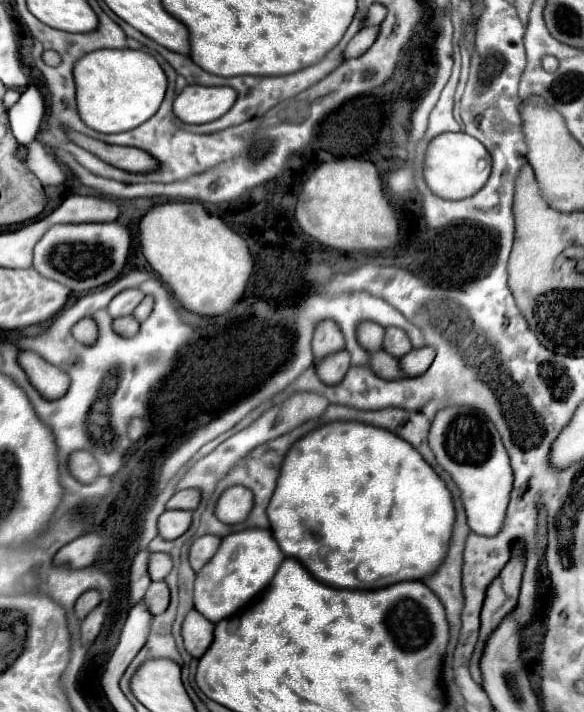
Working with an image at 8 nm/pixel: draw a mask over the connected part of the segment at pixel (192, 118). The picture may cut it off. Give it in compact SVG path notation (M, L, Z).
M188 85L174 99L174 115L184 123L210 123L222 117L236 101L232 87Z

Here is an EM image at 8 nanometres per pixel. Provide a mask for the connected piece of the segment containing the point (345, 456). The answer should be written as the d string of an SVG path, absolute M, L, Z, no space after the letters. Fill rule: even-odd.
M330 421L306 433L302 439L298 439L284 457L278 485L266 513L270 519L270 531L276 537L282 553L286 557L296 557L318 581L332 587L340 587L340 589L382 589L384 585L394 585L394 583L410 581L410 579L422 579L434 573L438 565L444 561L444 553L448 551L448 541L450 541L452 525L454 525L452 495L446 489L446 483L422 459L422 455L416 449L412 449L408 441L396 437L394 433L388 433L384 429L376 429L372 425L364 425L358 421Z

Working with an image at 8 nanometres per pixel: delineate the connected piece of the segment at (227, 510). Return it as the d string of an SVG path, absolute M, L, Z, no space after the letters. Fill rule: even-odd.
M234 485L228 487L220 499L216 501L216 509L214 515L228 525L240 523L248 517L248 513L252 511L252 503L254 503L254 495L250 489L242 487L242 485Z

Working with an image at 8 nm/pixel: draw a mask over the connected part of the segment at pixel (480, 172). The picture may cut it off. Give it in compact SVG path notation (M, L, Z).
M464 131L440 133L428 143L424 157L424 181L430 191L442 199L466 199L480 191L490 177L492 159L486 147Z

